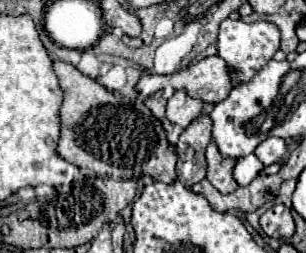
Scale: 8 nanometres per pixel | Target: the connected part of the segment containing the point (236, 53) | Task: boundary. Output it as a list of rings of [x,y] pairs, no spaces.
[[[224,19],[218,33],[218,55],[226,61],[232,73],[232,85],[242,85],[252,81],[252,77],[272,59],[272,55],[280,49],[280,29],[270,21],[254,21],[244,23],[242,19],[232,21]]]

